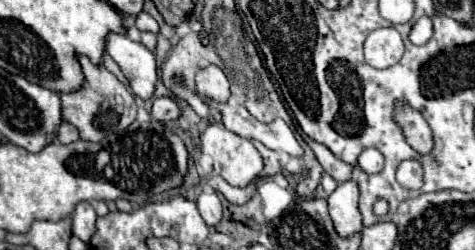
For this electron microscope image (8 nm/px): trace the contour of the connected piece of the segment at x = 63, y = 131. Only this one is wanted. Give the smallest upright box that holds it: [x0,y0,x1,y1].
[58,124,80,144]

